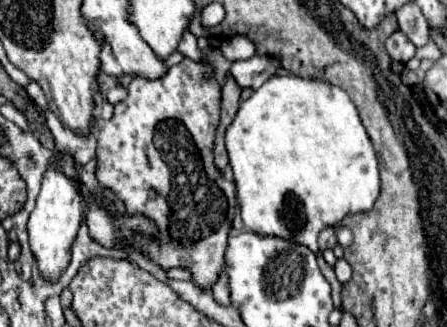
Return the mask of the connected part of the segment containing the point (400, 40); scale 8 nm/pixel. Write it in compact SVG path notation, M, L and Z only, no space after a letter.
M401 30L393 32L393 34L387 38L385 48L387 48L389 56L391 56L393 60L399 60L399 62L407 62L409 58L415 56L415 44L413 44Z

